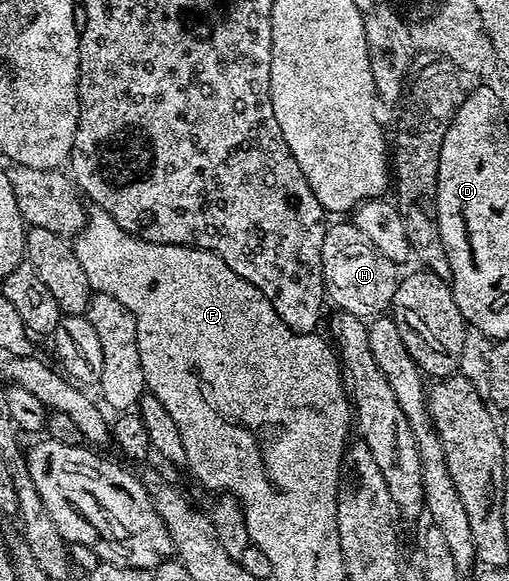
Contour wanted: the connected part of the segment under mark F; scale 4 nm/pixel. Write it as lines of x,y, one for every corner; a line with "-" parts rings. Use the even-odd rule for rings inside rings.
103,209
90,210
85,227
73,238
75,254
89,275
92,290
113,295
120,303
125,303
137,319
137,351
141,351
141,371
145,371
147,389
154,397
161,399
161,407
169,411
177,431
181,431
181,443
185,443
186,468
207,489
220,489
219,493
235,497
243,506
244,523
248,529
259,529
259,537
267,537
267,550
277,551
277,547
287,547
299,559
309,559
319,553
325,559
325,539
323,529
331,529
331,497
341,496
341,470
343,450
347,447
349,434
353,429
353,402
345,388
345,377
341,372
339,358
332,346
319,338
318,332
294,333
273,311
273,303
261,295
253,283
241,279
225,259
221,259
208,249
197,249
194,245
158,245
143,241
125,232
122,227

